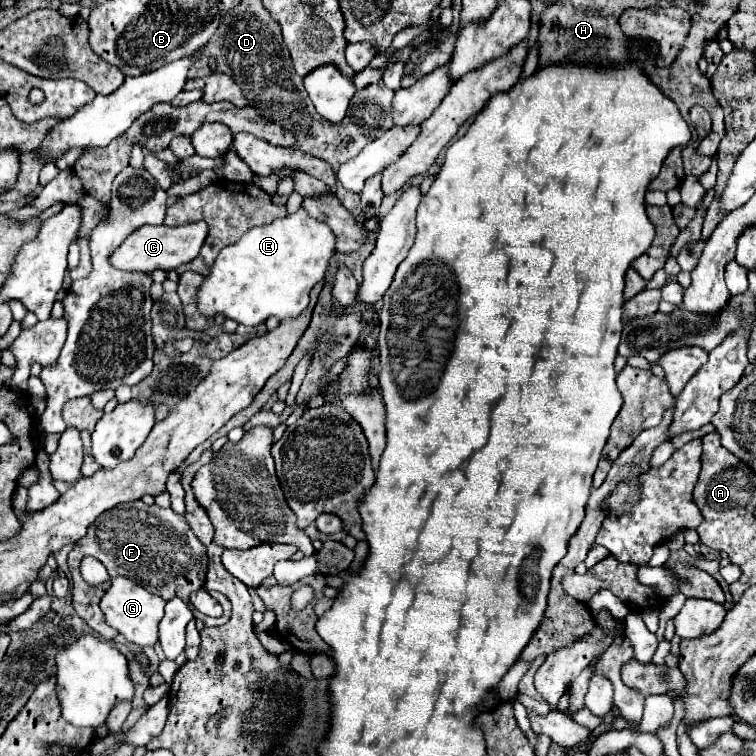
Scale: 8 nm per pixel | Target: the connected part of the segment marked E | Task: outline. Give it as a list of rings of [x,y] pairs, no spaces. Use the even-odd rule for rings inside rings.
[[[300,208],[296,214],[248,230],[236,244],[226,246],[200,288],[198,308],[204,316],[222,312],[226,318],[246,326],[262,324],[270,316],[280,320],[296,318],[306,310],[314,284],[324,280],[334,254],[336,234],[332,228],[306,216]]]

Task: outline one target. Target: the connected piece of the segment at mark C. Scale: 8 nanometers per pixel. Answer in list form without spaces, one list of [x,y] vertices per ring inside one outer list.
[[[194,222],[190,226],[142,226],[140,230],[134,230],[120,248],[116,248],[108,258],[112,266],[126,272],[154,272],[154,270],[174,270],[180,264],[190,262],[198,256],[204,238],[208,234],[208,226],[204,222]]]

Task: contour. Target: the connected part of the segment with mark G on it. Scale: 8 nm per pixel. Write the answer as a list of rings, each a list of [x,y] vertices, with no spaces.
[[[124,576],[114,578],[112,586],[108,588],[108,592],[100,600],[100,608],[106,616],[106,622],[114,630],[126,632],[126,640],[140,646],[140,648],[154,646],[158,642],[158,624],[160,624],[160,618],[164,616],[164,606],[166,606],[164,598],[150,594],[136,580],[130,580]]]

